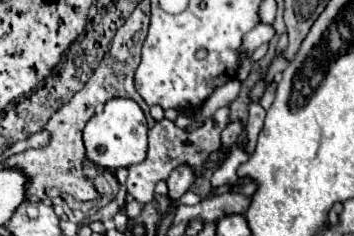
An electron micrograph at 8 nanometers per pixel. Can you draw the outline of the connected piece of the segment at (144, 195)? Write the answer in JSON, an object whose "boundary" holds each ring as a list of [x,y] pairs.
{"boundary":[[[228,105],[220,107],[216,111],[216,115],[204,119],[204,123],[198,129],[192,129],[192,131],[180,129],[174,121],[170,121],[166,117],[162,121],[156,121],[156,125],[148,133],[148,157],[138,165],[128,167],[128,181],[126,181],[128,193],[140,203],[150,203],[154,199],[154,185],[158,181],[166,179],[176,167],[188,165],[194,171],[198,171],[200,165],[206,161],[206,157],[212,151],[220,149],[220,133],[230,121],[228,115],[230,115],[230,107]]]}

